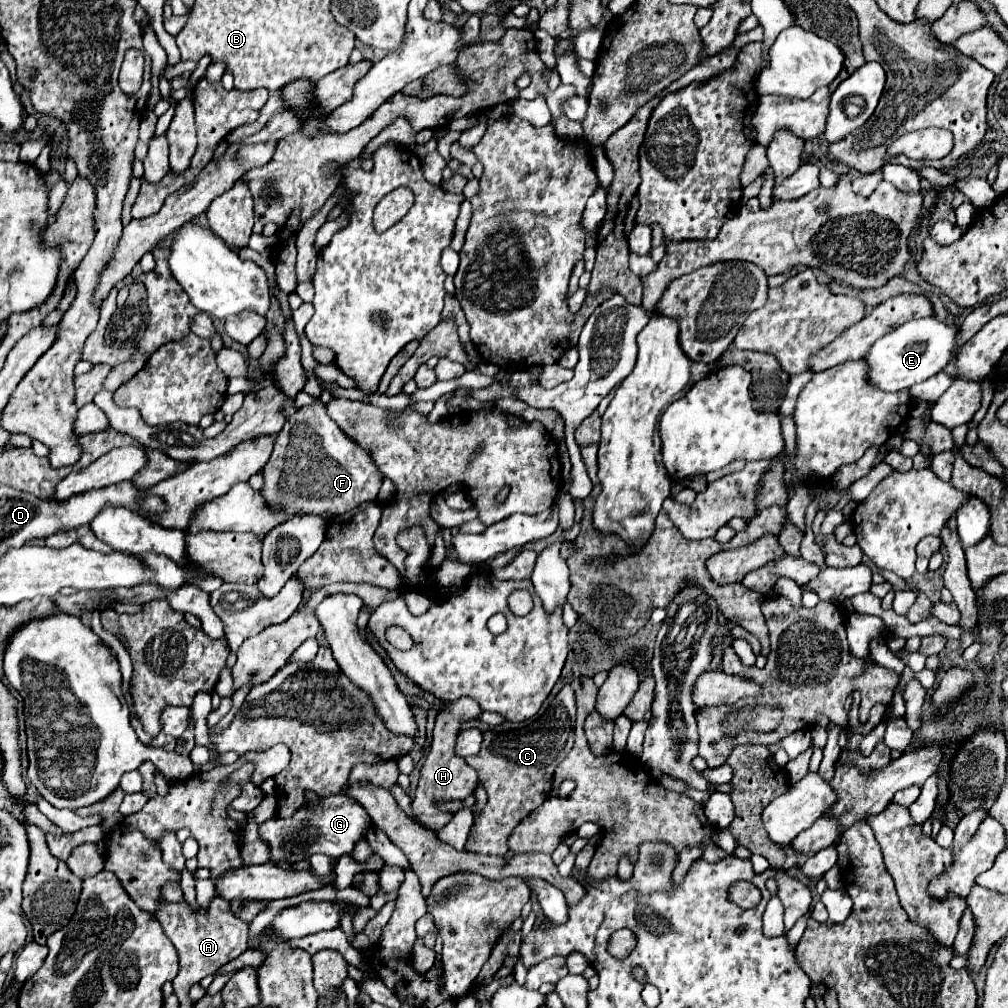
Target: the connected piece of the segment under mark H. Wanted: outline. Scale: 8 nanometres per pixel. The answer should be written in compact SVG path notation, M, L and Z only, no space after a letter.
M458 699L456 703L448 705L448 709L444 713L440 713L440 717L436 719L434 725L434 737L432 737L432 745L430 745L430 753L420 769L420 781L418 781L418 789L414 791L414 799L412 799L412 809L414 815L432 831L438 831L440 825L448 823L452 819L452 813L444 813L434 805L434 799L454 799L456 795L464 795L464 799L474 793L476 785L478 785L478 777L476 771L470 769L466 765L466 761L462 757L456 757L454 753L454 737L458 733L458 725L460 721L468 721L474 719L476 715L480 715L482 711L478 709L476 701L470 699Z

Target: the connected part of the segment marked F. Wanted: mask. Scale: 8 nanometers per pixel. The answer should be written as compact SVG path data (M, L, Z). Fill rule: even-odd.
M320 399L300 407L286 419L262 475L266 501L270 501L270 505L290 505L294 515L346 513L364 501L374 501L382 483L382 473L378 473L374 461L338 429Z

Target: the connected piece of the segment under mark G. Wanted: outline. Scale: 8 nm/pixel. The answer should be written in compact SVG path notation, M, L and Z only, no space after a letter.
M338 793L320 797L318 803L310 801L304 803L292 817L288 819L268 819L262 825L258 825L260 839L270 849L270 863L298 863L304 859L310 859L314 853L328 855L332 859L346 855L354 849L354 845L362 839L362 833L370 825L370 817L364 811L364 807L354 801L352 797Z

